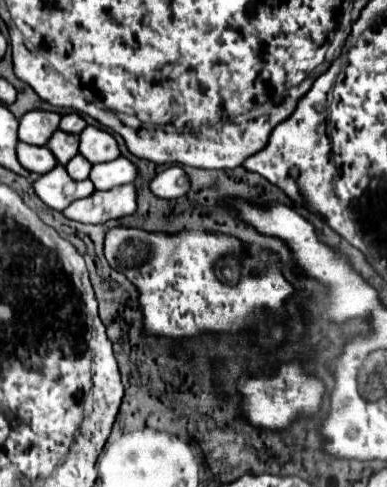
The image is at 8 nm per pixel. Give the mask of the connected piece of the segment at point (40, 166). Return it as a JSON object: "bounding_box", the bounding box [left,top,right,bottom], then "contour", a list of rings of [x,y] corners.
{"bounding_box":[16,143,56,175],"contour":[[[18,143],[16,145],[16,155],[18,155],[20,165],[24,169],[28,169],[30,173],[36,173],[36,175],[44,175],[44,173],[48,173],[50,169],[56,167],[56,159],[50,153],[50,149],[46,149],[46,147]]]}

